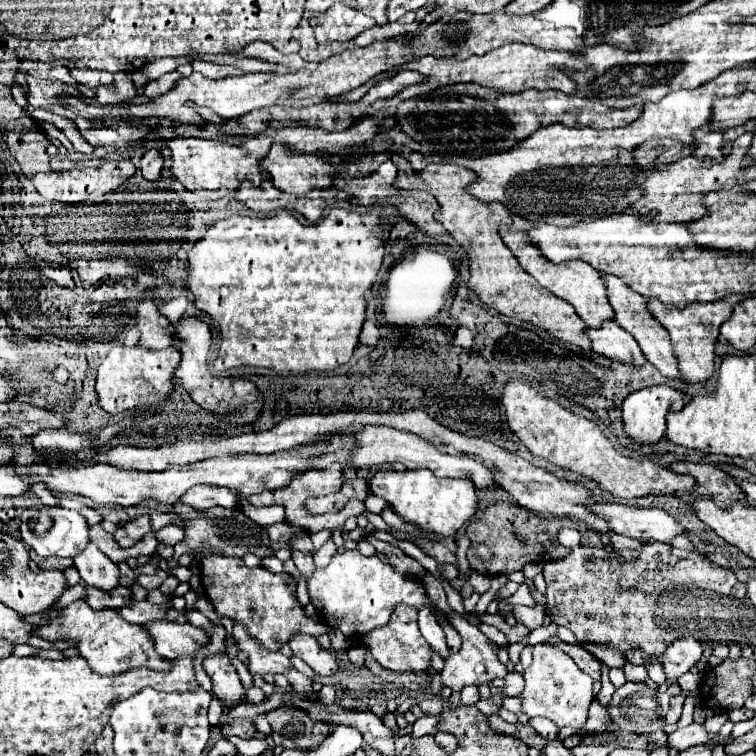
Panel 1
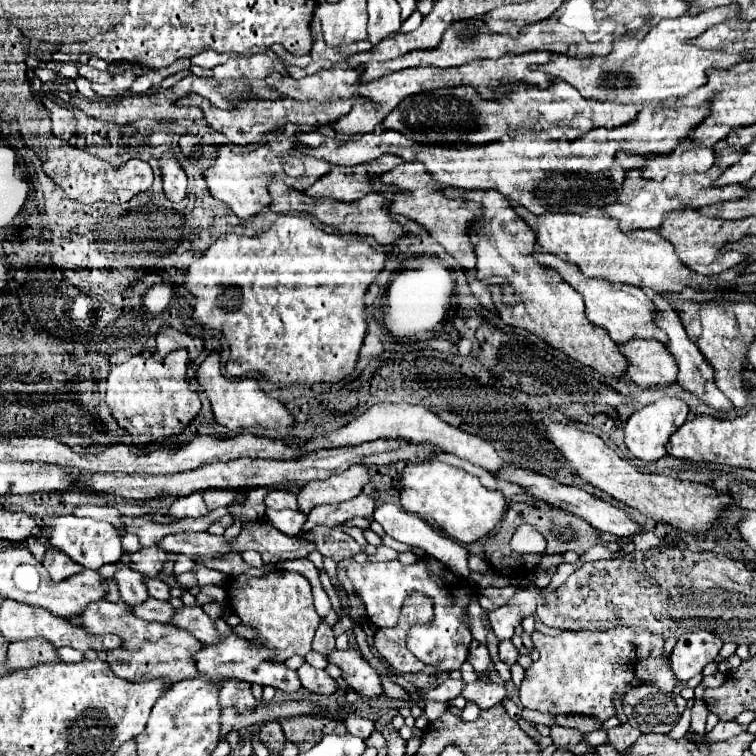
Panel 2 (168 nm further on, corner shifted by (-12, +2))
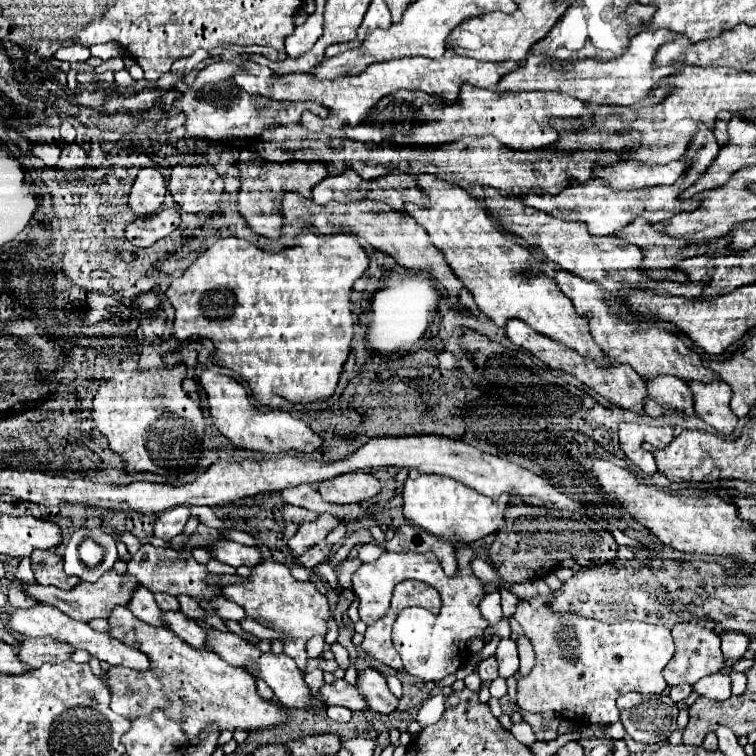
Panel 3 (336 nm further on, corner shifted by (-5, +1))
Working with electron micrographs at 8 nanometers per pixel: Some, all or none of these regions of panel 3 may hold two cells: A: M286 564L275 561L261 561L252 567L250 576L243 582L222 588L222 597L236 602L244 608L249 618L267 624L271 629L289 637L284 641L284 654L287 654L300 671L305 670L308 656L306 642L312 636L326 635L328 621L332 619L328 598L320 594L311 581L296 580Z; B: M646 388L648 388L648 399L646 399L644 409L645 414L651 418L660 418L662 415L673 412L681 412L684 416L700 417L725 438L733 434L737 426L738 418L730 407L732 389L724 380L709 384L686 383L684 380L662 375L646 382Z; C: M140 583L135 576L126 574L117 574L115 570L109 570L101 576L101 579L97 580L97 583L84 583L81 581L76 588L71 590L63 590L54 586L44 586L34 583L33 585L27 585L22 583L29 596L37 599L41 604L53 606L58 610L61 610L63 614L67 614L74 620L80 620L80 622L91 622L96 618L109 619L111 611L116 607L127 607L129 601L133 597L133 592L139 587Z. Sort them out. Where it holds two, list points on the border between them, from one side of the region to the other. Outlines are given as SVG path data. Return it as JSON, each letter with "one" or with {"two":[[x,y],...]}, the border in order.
{"A":"one","B":{"two":[[688,383],[688,388],[693,396],[693,406],[698,416]]},"C":"one"}

